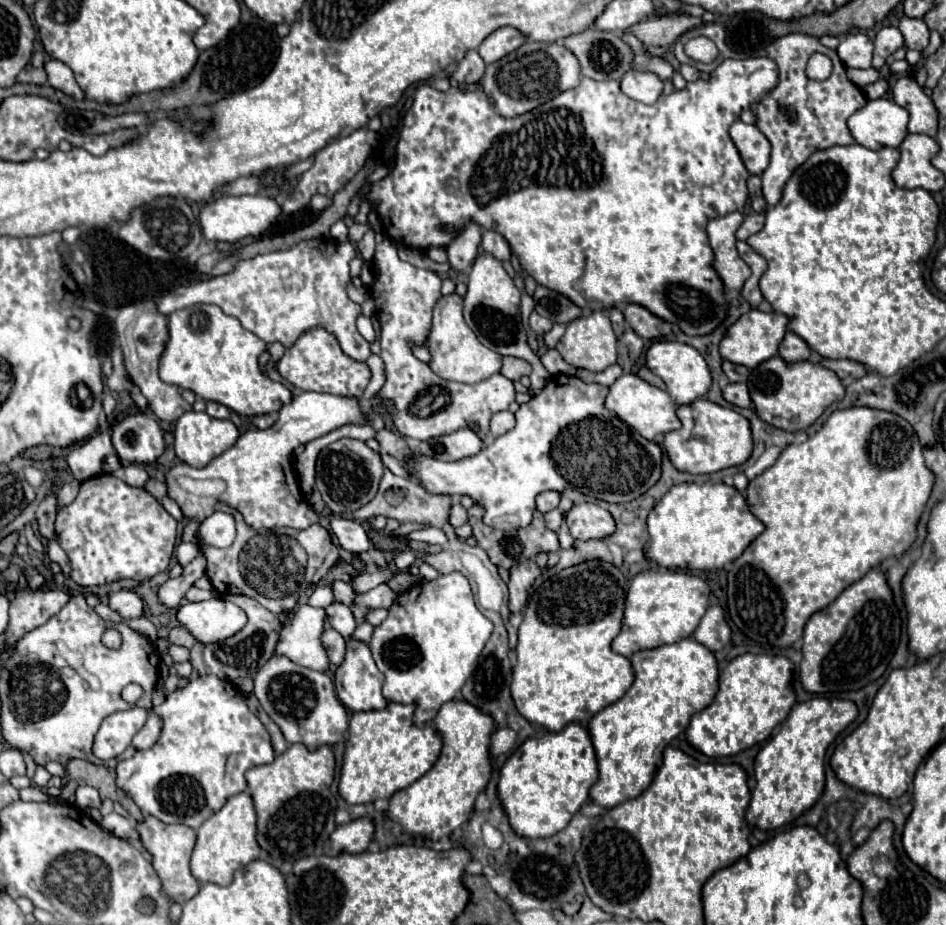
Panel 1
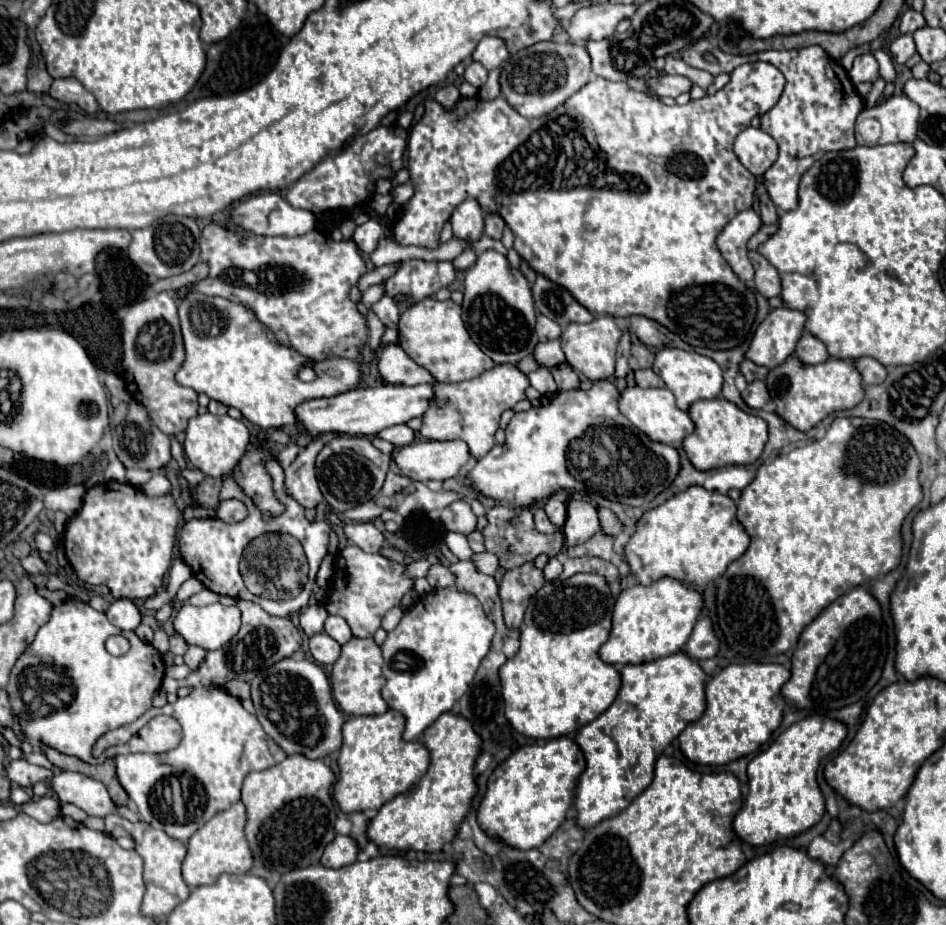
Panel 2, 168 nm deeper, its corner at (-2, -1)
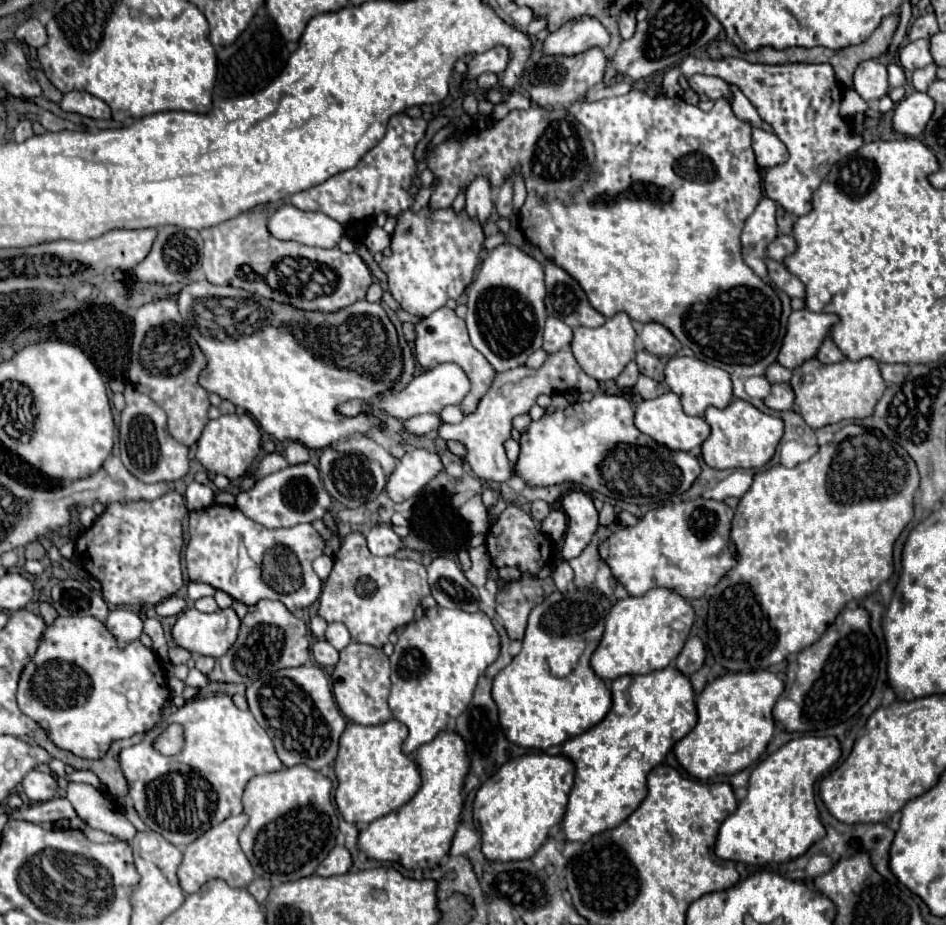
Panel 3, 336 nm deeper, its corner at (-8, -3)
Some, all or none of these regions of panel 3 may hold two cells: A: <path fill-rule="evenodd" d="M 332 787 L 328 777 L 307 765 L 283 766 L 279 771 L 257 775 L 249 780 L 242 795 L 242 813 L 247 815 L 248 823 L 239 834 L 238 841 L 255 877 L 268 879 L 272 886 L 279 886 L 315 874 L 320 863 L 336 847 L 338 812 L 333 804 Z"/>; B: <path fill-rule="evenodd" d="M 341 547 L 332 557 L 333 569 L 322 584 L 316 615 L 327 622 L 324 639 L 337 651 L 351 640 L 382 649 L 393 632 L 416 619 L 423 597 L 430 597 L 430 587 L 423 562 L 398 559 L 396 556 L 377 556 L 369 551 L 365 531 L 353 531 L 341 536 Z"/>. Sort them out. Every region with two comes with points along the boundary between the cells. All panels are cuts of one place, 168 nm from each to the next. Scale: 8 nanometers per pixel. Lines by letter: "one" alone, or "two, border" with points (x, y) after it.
A: one
B: two, border (328, 624), (334, 621), (340, 622), (348, 630), (351, 639)

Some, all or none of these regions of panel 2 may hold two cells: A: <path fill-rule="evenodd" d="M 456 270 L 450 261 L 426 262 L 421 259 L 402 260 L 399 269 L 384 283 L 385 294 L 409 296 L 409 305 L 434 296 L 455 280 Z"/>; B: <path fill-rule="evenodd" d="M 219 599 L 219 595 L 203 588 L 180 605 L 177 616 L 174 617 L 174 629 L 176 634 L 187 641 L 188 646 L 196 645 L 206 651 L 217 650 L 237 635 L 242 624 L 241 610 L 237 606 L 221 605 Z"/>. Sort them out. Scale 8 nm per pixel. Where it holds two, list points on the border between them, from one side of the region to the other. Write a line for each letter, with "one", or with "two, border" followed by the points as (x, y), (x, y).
A: one
B: two, border (185, 602), (196, 605), (217, 603)

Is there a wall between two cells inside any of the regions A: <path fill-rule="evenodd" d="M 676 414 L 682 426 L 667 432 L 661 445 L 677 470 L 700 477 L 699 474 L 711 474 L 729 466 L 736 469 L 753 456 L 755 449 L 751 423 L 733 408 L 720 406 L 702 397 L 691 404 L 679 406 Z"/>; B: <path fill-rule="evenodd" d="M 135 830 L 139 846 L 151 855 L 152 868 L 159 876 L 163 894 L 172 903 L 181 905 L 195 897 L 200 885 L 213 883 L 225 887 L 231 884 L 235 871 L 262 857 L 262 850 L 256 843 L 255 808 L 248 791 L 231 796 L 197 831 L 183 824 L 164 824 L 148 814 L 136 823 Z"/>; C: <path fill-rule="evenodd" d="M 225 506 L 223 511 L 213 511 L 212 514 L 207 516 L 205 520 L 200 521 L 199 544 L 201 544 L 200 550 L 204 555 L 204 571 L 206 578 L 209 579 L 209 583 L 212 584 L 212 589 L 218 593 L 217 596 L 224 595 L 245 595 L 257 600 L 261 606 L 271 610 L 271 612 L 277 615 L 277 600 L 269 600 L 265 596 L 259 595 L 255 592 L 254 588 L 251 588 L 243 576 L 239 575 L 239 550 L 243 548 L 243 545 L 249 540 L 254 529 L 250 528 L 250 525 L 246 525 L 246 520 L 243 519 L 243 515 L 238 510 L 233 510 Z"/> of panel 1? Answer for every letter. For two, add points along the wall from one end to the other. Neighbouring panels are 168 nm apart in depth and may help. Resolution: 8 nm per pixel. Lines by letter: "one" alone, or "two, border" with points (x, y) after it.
A: one
B: two, border (196, 831), (189, 859), (189, 869), (190, 874), (200, 884)
C: two, border (226, 512), (229, 512), (235, 520), (234, 539), (225, 547), (201, 544)

